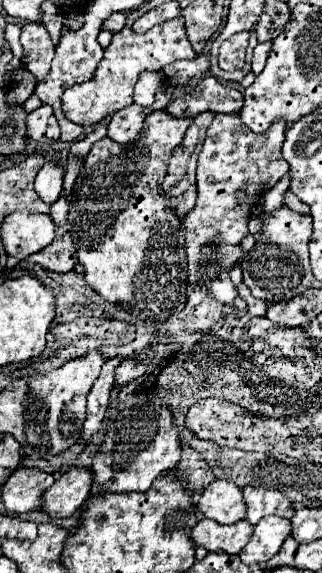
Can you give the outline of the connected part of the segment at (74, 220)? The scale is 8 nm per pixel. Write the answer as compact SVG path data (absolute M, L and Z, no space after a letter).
M164 110L150 112L146 116L138 140L130 144L118 144L110 138L98 140L84 160L80 178L72 188L72 202L68 222L72 224L74 244L78 248L78 260L84 270L88 286L92 286L104 300L114 304L126 304L128 312L136 318L136 324L148 324L148 312L182 312L186 304L188 262L184 250L184 226L176 212L166 204L162 182L168 168L172 150L182 142L192 118L174 118Z

